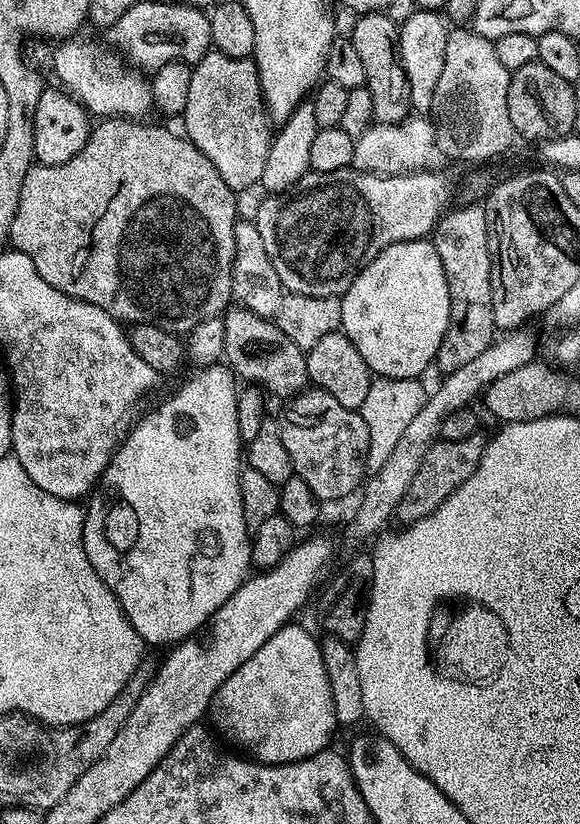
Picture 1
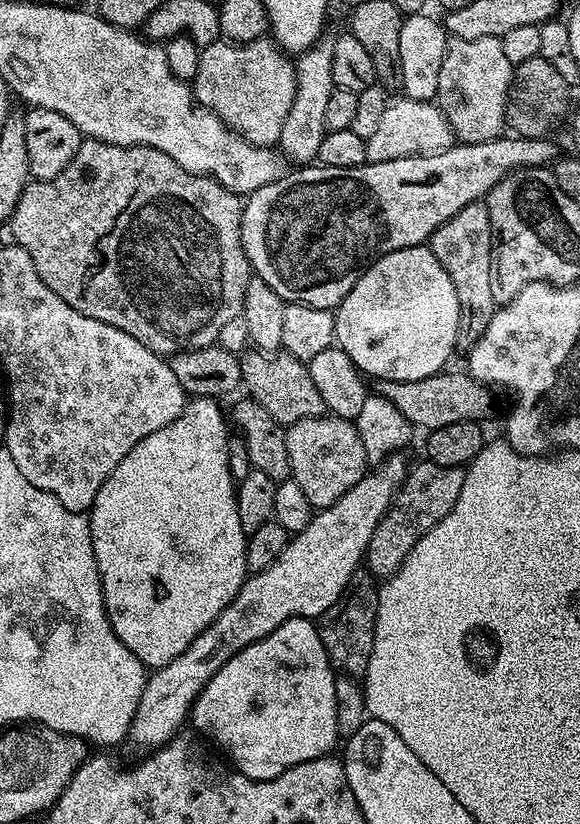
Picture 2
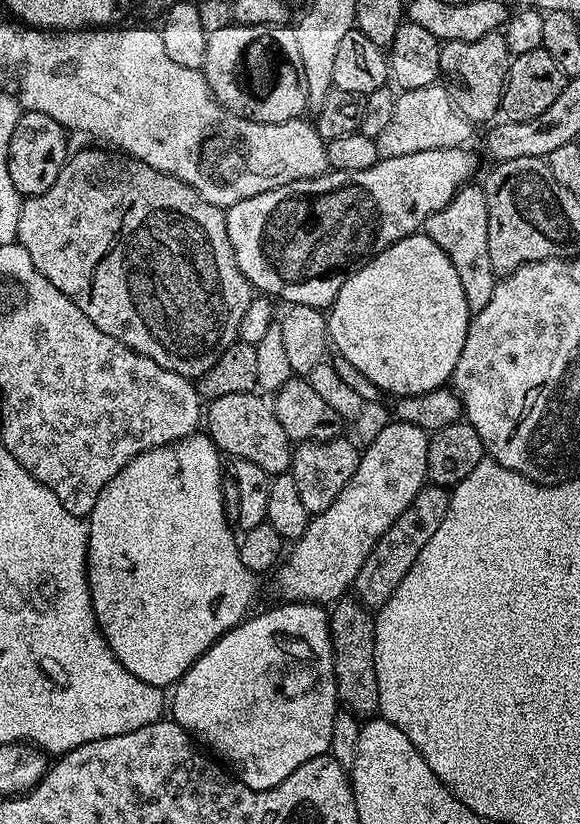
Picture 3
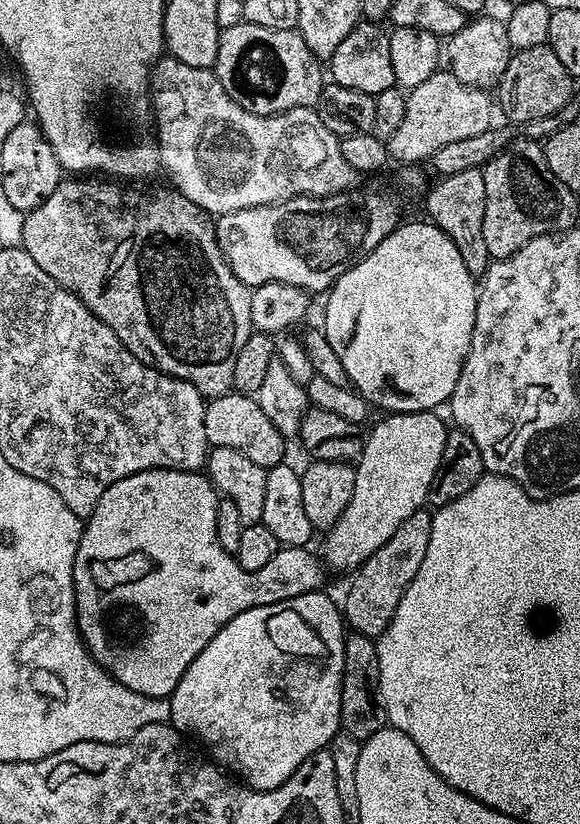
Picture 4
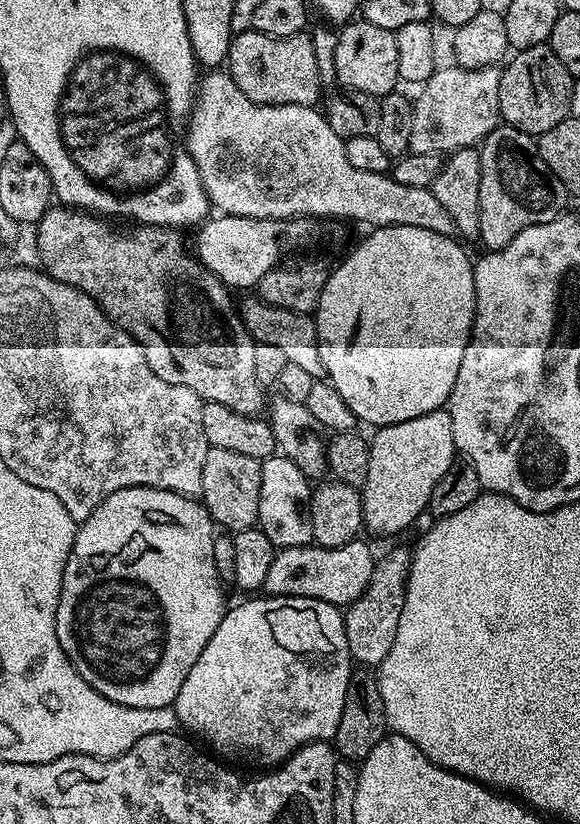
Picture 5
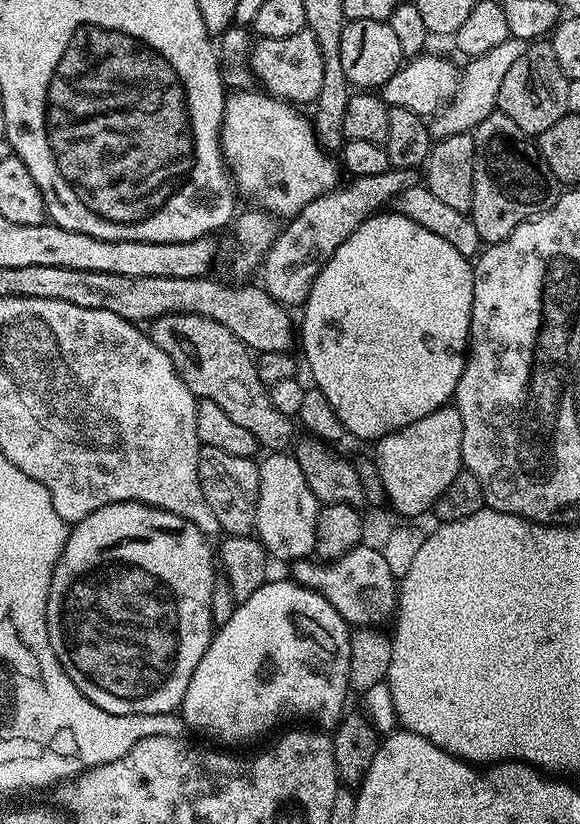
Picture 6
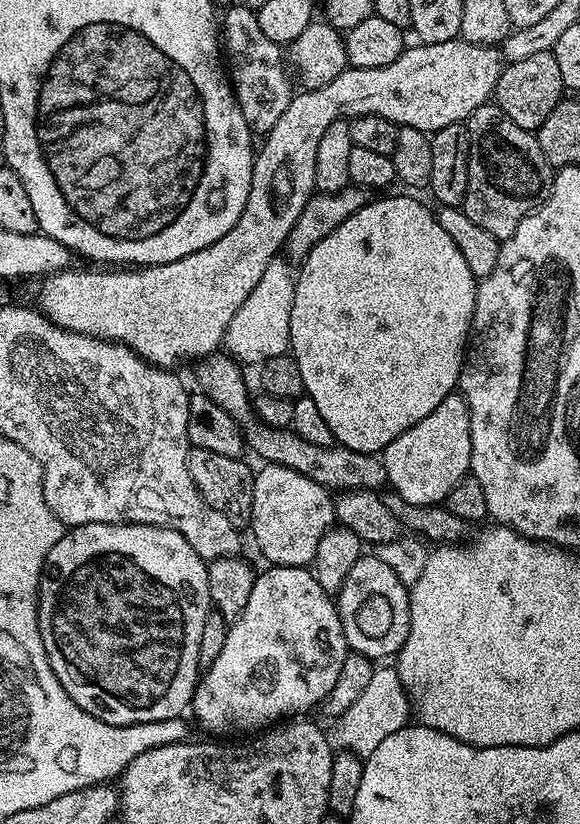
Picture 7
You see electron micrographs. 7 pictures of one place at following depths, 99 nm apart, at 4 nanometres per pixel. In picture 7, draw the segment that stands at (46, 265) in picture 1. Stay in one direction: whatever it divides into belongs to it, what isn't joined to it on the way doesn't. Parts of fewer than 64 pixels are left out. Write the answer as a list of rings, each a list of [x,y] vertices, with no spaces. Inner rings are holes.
[[[216,354],[200,366],[201,368],[196,372],[197,378],[200,379],[199,391],[210,397],[218,406],[222,406],[222,410],[226,410],[236,419],[237,424],[242,426],[245,445],[251,451],[253,448],[261,456],[261,461],[298,470],[298,474],[306,474],[306,478],[337,493],[353,492],[359,488],[380,490],[388,484],[384,461],[379,455],[339,446],[330,448],[314,446],[312,442],[306,442],[297,432],[288,428],[275,428],[269,424],[261,424],[254,418],[254,400],[251,395],[248,397],[248,384],[244,381],[245,369],[233,357],[227,354]]]

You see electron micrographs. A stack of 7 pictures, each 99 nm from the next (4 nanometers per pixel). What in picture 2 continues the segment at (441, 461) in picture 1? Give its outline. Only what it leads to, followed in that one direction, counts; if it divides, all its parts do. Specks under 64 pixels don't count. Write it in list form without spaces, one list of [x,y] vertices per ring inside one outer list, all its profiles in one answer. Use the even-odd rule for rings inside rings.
[[[421,459],[421,464],[413,463],[400,491],[392,499],[392,504],[368,543],[366,568],[377,578],[387,578],[400,569],[406,554],[418,546],[418,542],[454,510],[454,502],[458,502],[458,494],[462,490],[465,469],[450,464],[436,464],[433,460]]]

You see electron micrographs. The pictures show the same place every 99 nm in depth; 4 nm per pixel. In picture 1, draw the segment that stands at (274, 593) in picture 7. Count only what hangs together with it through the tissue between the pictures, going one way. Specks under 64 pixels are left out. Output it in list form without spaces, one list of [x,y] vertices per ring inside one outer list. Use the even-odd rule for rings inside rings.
[[[289,622],[278,629],[216,691],[210,709],[210,720],[212,716],[216,723],[215,731],[221,737],[224,735],[226,739],[241,744],[245,748],[243,751],[251,759],[262,764],[289,764],[325,751],[331,745],[328,743],[338,731],[338,725],[334,702],[330,698],[330,678],[326,678],[326,666],[322,662],[320,645],[319,639],[315,640],[306,629],[299,628],[296,622]]]

